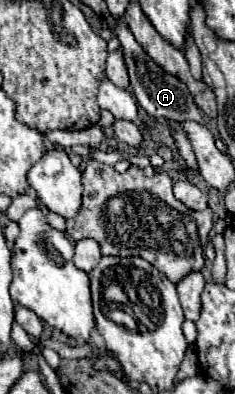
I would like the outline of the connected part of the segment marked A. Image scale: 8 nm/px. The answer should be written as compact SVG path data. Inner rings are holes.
M126 24L122 26L116 26L116 36L118 40L122 42L122 54L124 54L124 62L126 62L126 68L128 68L128 74L130 74L130 88L138 100L138 104L154 118L168 118L168 120L178 120L178 122L184 122L184 120L196 120L196 122L202 122L202 112L198 110L198 106L194 104L188 88L184 82L180 82L176 76L164 72L144 50L142 46L134 40L132 32L128 30Z

